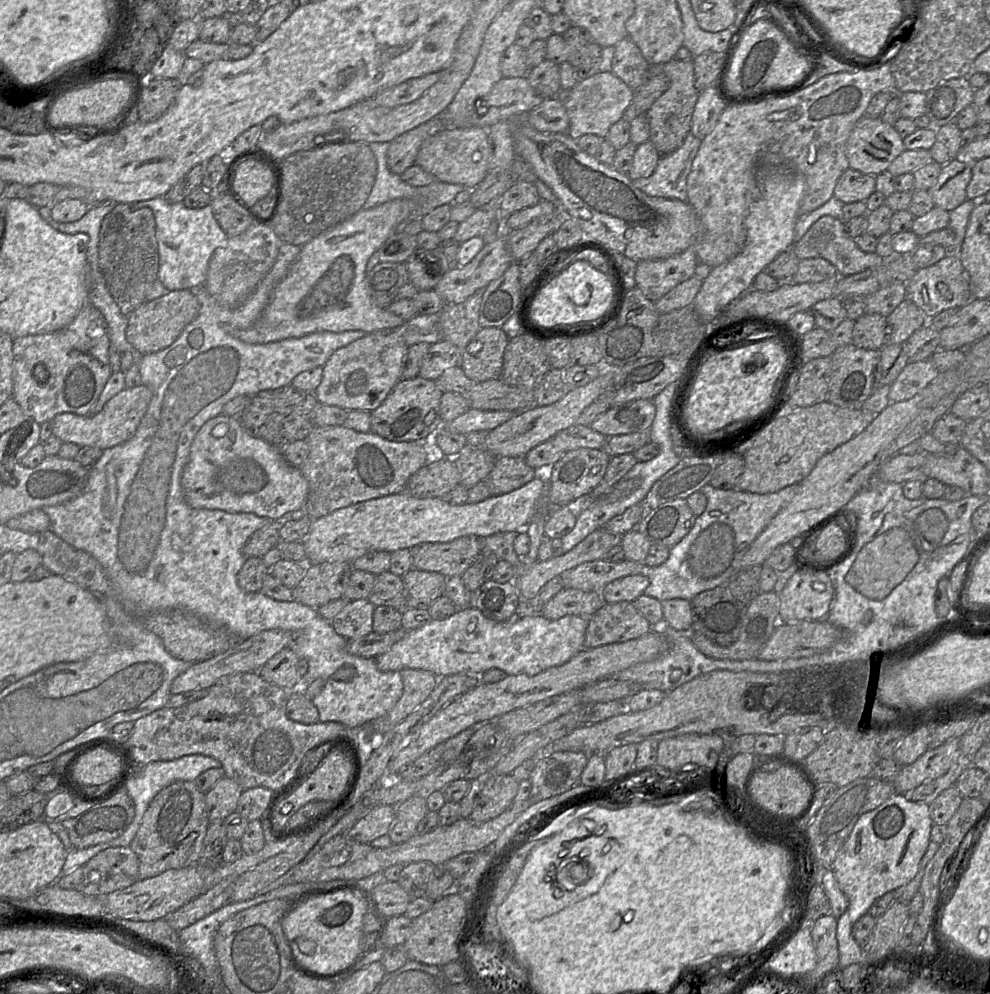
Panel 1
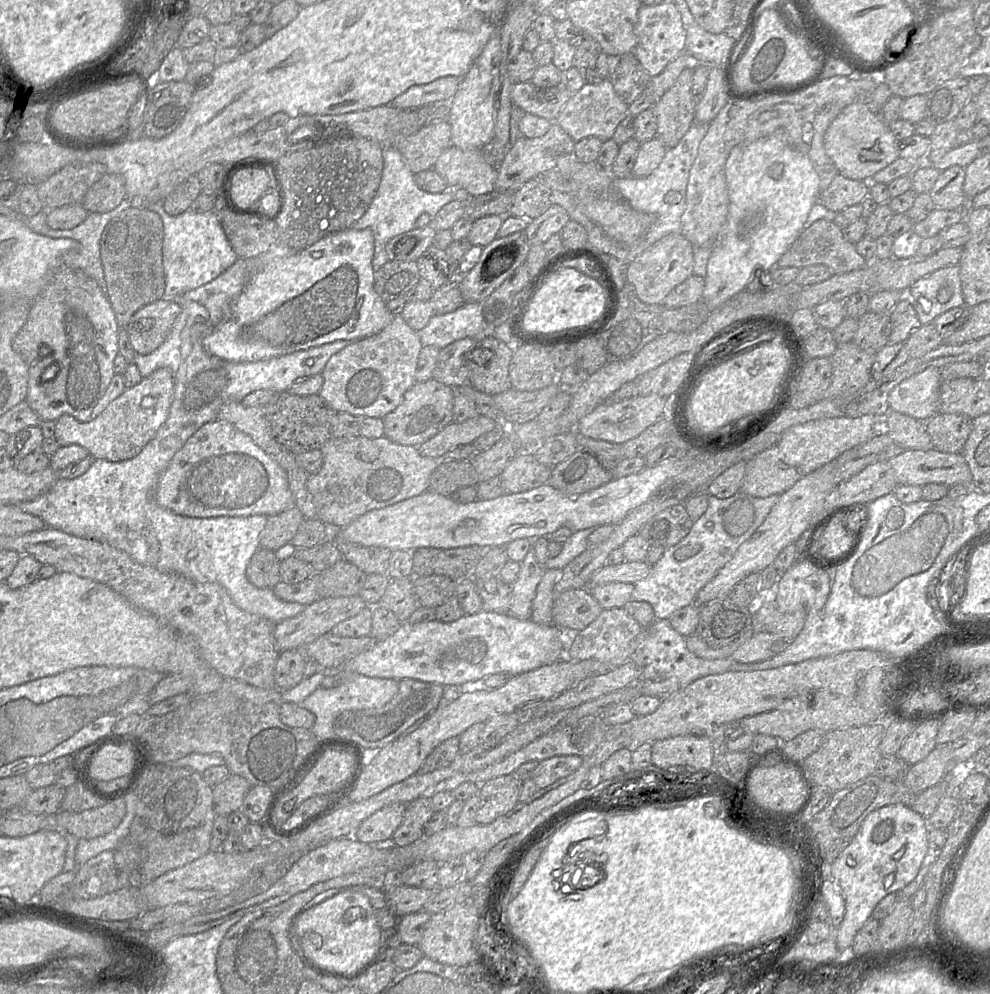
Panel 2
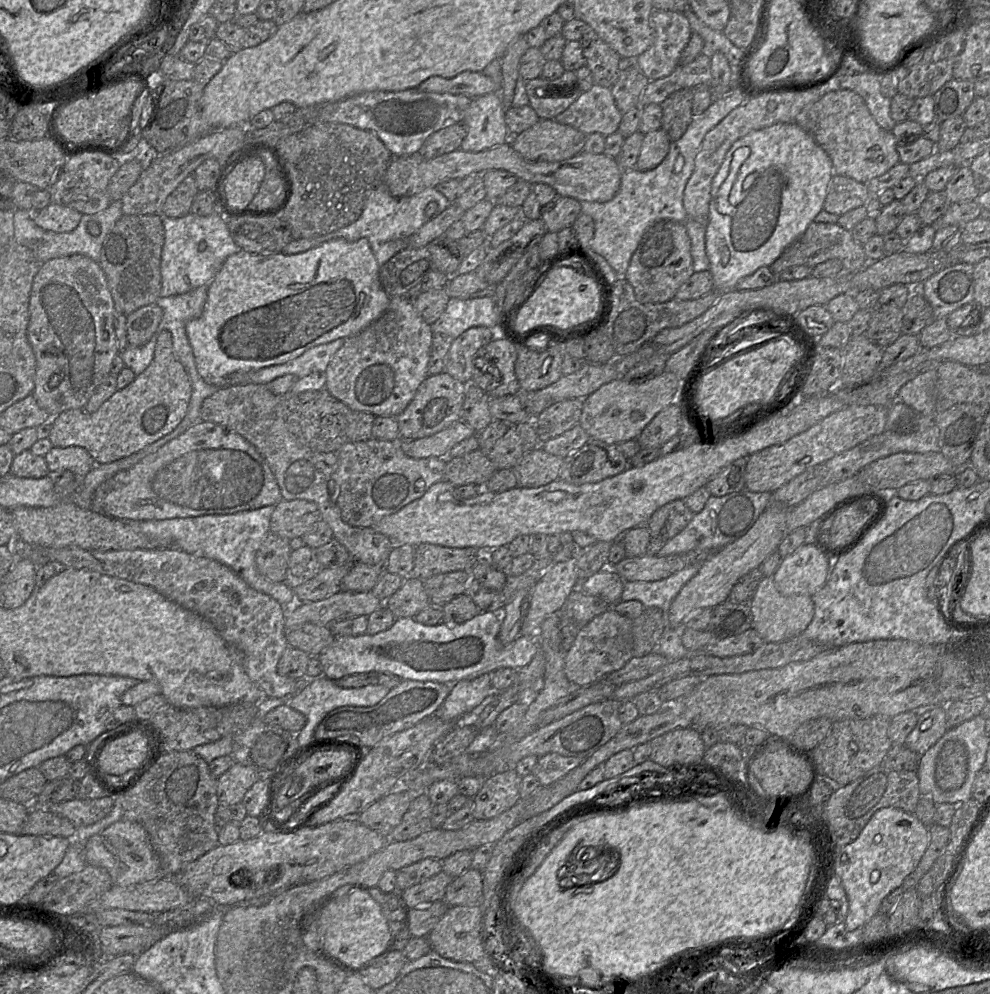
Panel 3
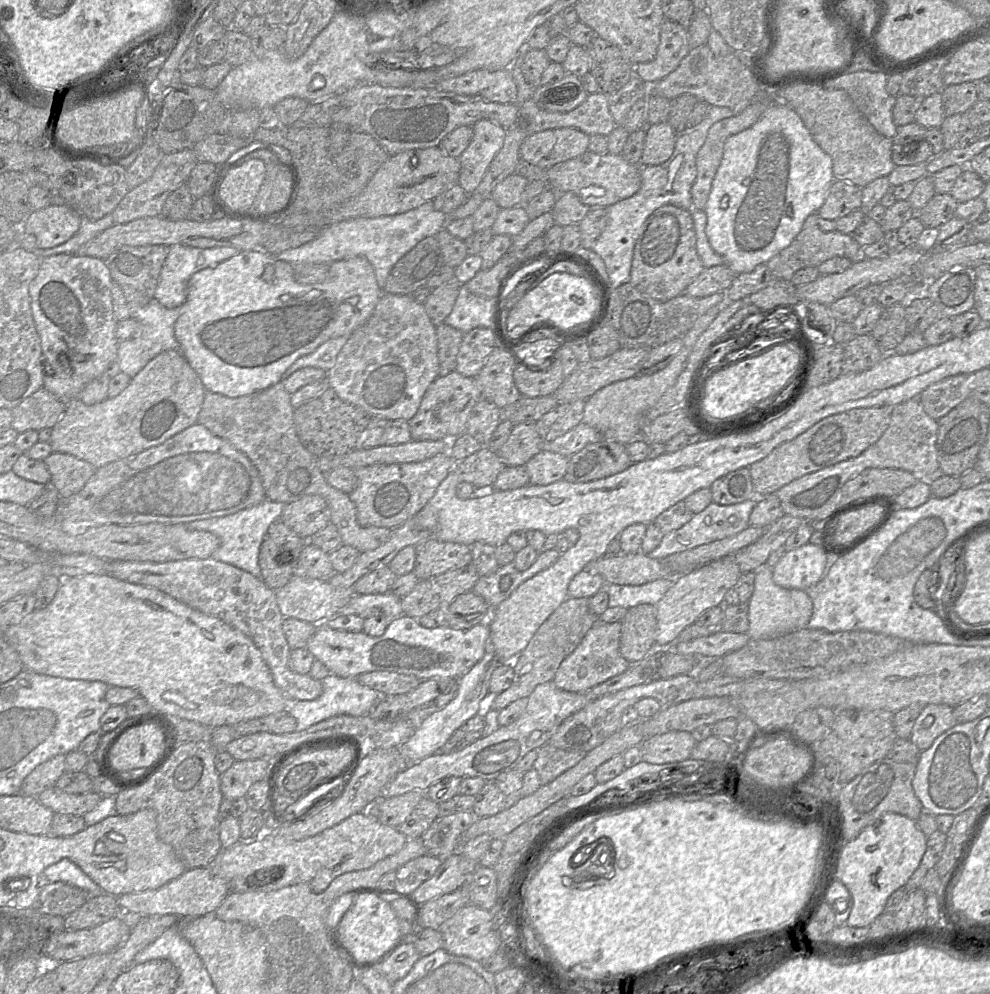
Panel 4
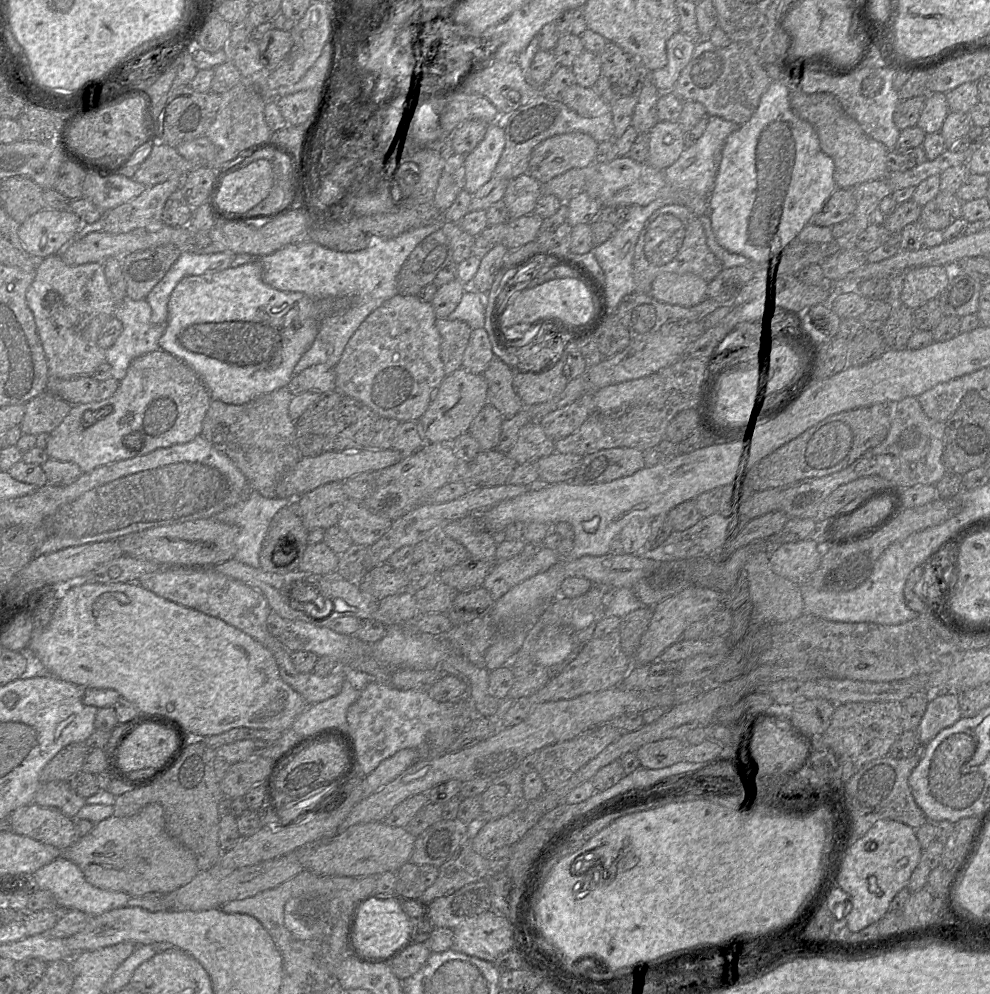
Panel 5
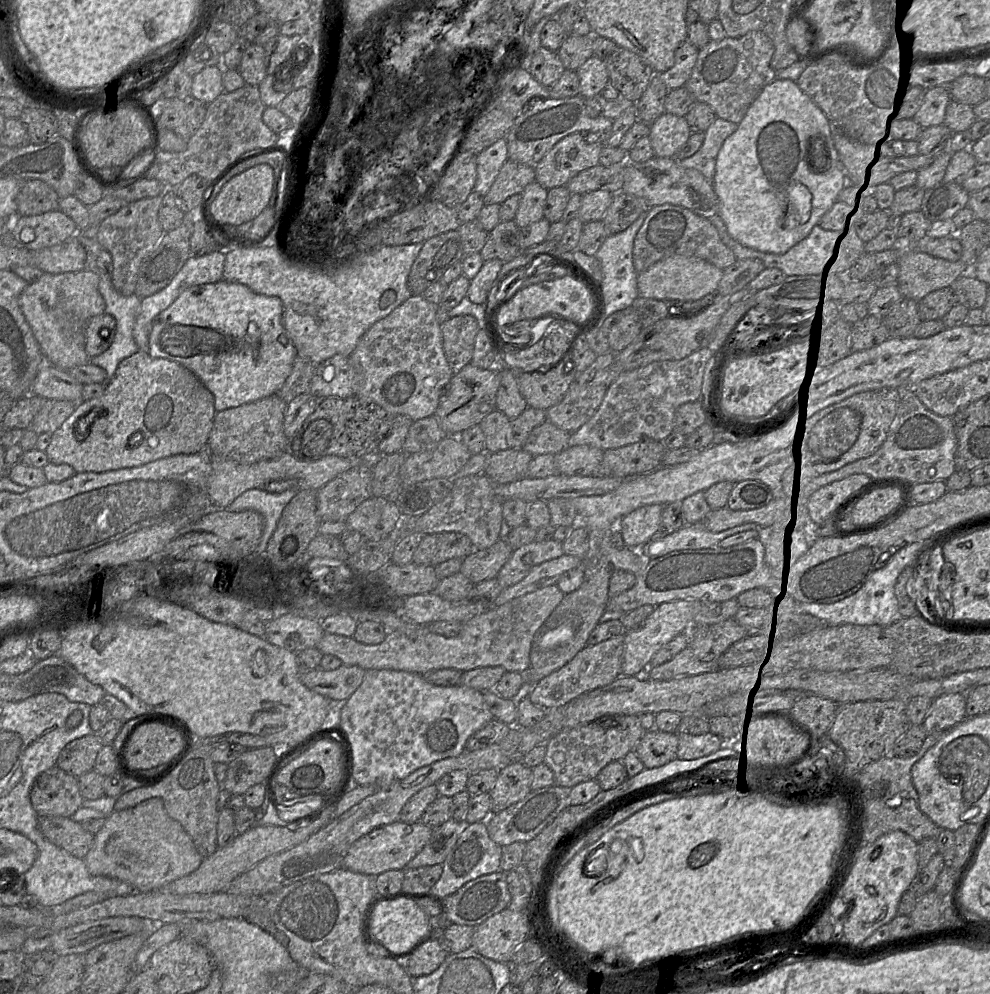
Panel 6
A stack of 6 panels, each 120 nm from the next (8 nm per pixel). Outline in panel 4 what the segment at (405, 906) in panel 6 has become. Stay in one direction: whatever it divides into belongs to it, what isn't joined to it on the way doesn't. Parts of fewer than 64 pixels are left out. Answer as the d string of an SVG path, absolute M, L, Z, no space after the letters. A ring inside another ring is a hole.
M356 892L356 897L349 910L342 917L338 927L331 932L341 950L352 956L359 965L380 963L389 956L401 938L399 921L396 919L388 902L375 893Z

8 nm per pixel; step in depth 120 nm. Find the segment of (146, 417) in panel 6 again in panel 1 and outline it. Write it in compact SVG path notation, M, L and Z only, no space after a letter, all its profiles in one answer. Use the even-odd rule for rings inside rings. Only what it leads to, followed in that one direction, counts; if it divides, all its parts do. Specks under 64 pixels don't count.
M141 384L133 388L124 388L110 398L100 412L79 416L73 413L61 413L52 420L53 435L63 443L74 443L80 448L98 447L102 450L112 448L130 439L137 430L152 398L151 390Z

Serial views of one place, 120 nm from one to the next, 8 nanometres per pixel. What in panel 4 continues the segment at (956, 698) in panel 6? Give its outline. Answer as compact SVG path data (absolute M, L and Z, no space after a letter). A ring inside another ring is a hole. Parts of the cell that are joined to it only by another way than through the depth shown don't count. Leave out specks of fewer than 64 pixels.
M928 704L915 721L910 740L924 751L934 740L957 724L953 716L953 707L944 704Z

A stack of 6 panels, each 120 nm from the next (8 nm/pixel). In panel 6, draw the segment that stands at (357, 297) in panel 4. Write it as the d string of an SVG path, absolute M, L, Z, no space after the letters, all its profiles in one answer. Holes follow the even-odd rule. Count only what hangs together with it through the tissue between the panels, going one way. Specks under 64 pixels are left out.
M221 279L215 283L192 286L184 290L180 296L164 311L159 313L151 324L148 353L154 358L175 361L192 371L200 381L213 393L216 411L237 407L278 393L285 380L291 374L297 349L283 326L283 303L279 297L258 294L246 285Z

